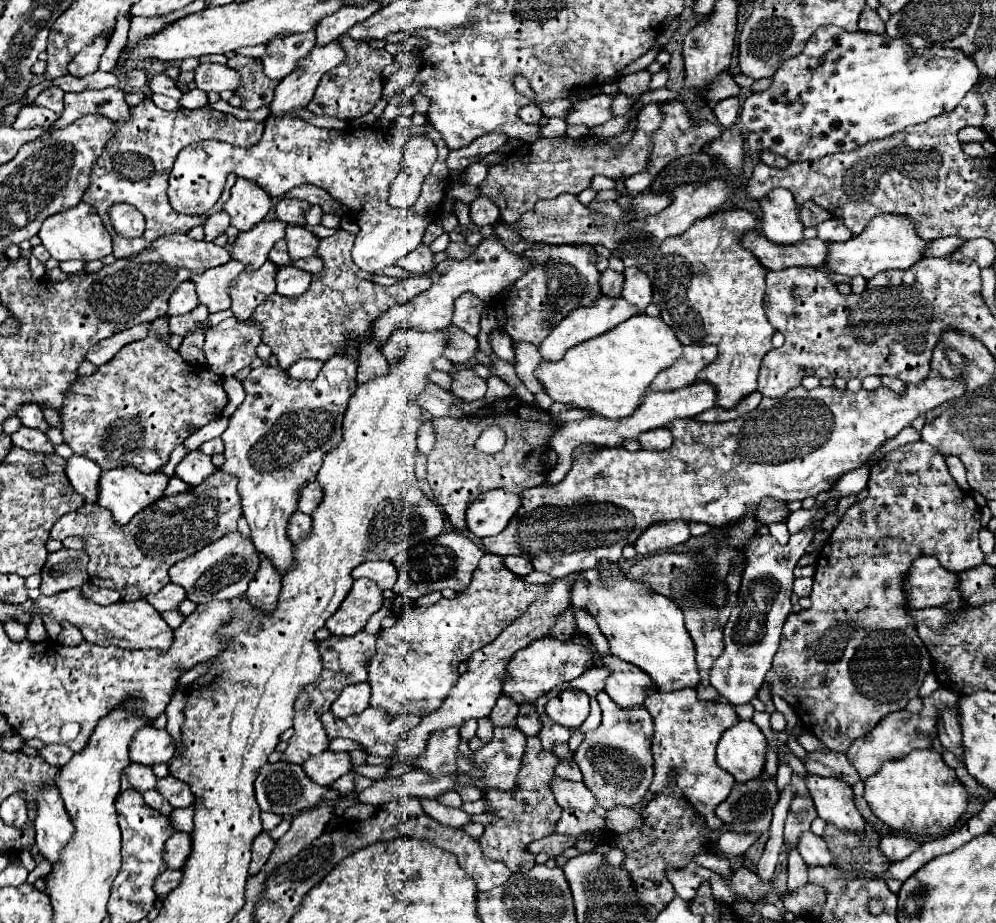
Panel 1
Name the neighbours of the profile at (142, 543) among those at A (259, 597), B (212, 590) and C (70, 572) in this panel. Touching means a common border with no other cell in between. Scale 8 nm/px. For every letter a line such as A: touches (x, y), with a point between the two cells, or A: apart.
A: apart
B: touches (196, 552)
C: touches (87, 564)

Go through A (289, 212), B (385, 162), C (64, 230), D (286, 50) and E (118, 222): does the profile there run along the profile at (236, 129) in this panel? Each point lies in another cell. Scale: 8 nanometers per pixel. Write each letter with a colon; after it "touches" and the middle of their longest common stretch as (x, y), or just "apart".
A: apart
B: touches (198, 142)
C: touches (102, 221)
D: apart
E: touches (113, 226)

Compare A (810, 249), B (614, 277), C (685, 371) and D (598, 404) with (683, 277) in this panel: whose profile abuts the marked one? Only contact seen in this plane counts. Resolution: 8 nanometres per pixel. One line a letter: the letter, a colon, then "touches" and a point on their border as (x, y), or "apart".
A: touches (751, 251)
B: apart
C: touches (711, 361)
D: touches (672, 330)

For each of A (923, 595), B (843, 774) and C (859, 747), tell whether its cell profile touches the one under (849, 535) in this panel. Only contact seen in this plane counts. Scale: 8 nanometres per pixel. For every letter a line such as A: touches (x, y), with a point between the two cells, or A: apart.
A: touches (910, 567)
B: touches (834, 750)
C: touches (873, 728)

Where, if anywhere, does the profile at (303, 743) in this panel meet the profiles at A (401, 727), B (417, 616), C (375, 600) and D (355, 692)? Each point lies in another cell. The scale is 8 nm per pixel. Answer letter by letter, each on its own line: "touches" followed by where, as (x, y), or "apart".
A: touches (323, 725)
B: touches (371, 657)
C: touches (347, 635)
D: touches (341, 691)

